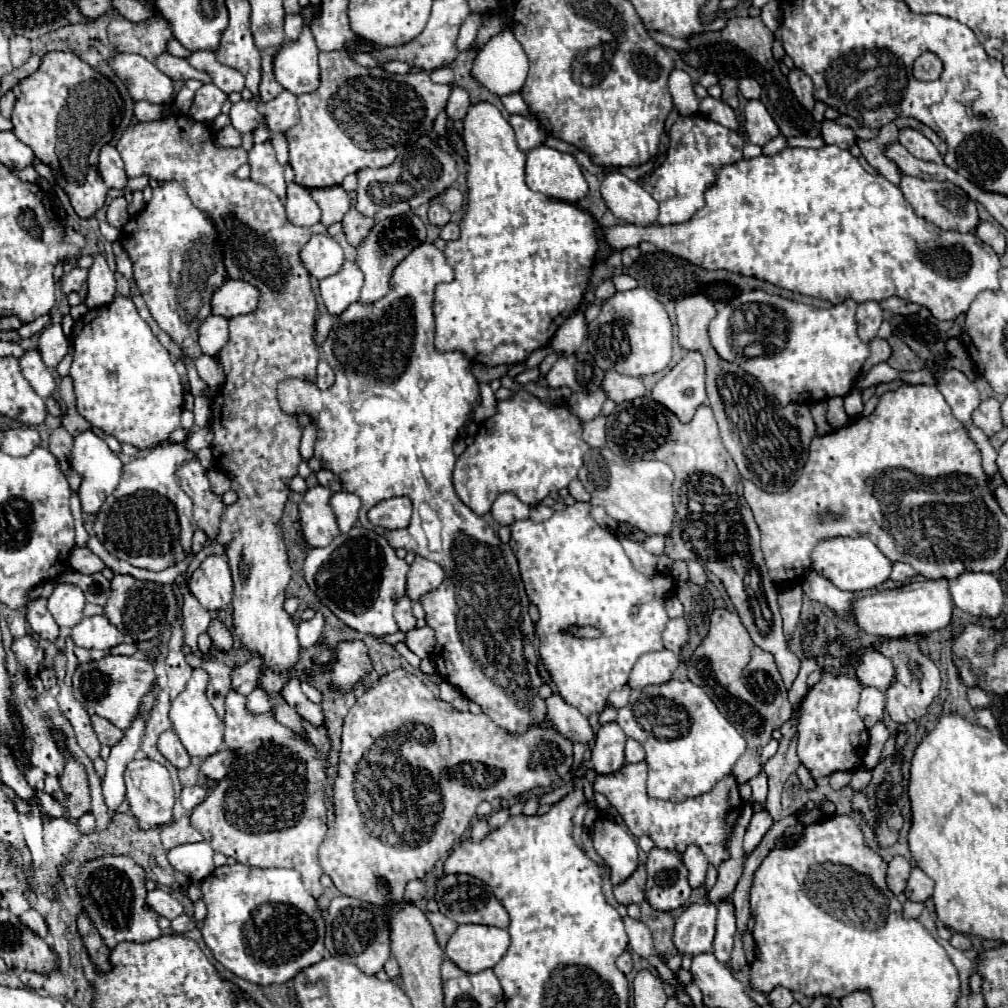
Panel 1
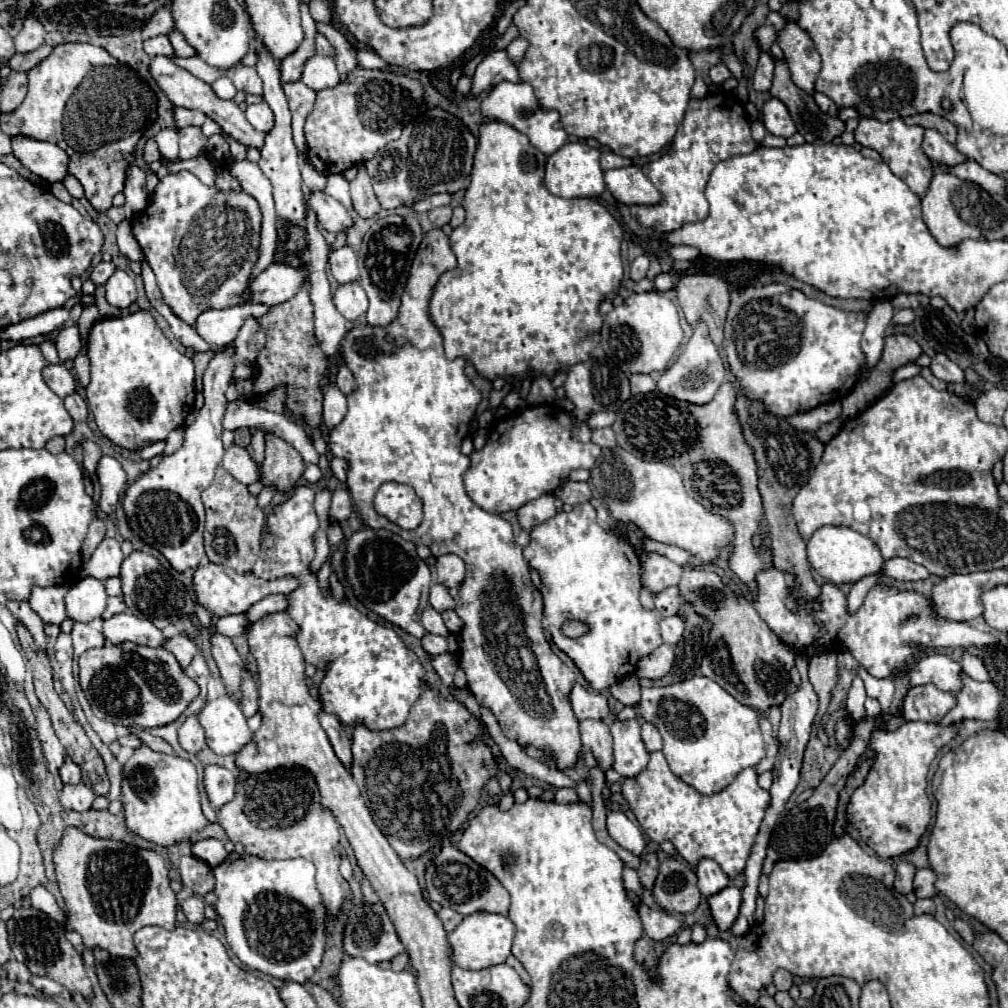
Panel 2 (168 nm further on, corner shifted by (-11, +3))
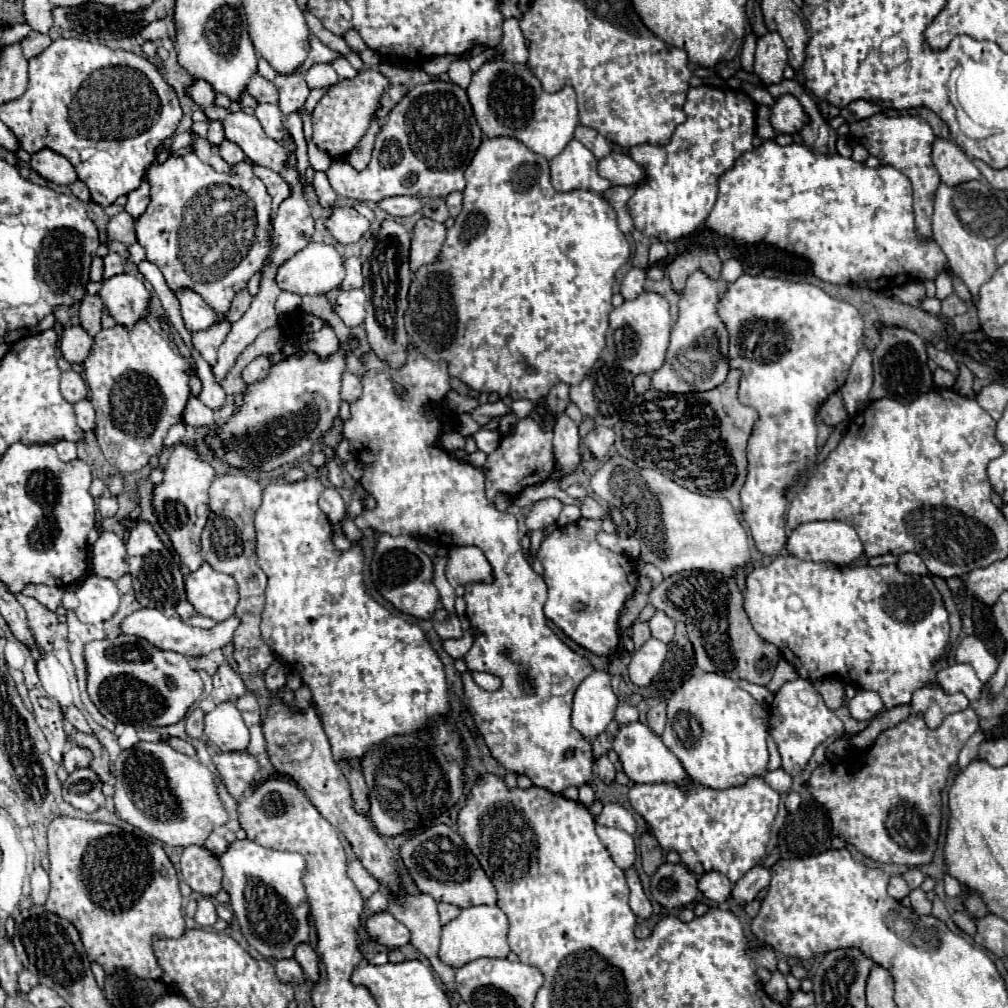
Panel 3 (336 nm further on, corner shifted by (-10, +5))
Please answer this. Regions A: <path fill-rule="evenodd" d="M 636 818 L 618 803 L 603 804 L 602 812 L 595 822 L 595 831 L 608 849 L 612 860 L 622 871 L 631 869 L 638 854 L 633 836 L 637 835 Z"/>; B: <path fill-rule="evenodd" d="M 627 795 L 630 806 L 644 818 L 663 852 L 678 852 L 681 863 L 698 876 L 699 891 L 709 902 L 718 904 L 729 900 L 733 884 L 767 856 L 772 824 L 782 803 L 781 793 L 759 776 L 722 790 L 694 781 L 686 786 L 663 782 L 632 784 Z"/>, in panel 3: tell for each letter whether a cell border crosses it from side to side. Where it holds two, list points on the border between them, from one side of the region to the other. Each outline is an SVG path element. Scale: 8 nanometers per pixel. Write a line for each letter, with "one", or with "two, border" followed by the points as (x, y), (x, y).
A: two, border (596, 821), (606, 826), (624, 830), (632, 836)
B: two, border (698, 877), (707, 870), (718, 870), (732, 884)

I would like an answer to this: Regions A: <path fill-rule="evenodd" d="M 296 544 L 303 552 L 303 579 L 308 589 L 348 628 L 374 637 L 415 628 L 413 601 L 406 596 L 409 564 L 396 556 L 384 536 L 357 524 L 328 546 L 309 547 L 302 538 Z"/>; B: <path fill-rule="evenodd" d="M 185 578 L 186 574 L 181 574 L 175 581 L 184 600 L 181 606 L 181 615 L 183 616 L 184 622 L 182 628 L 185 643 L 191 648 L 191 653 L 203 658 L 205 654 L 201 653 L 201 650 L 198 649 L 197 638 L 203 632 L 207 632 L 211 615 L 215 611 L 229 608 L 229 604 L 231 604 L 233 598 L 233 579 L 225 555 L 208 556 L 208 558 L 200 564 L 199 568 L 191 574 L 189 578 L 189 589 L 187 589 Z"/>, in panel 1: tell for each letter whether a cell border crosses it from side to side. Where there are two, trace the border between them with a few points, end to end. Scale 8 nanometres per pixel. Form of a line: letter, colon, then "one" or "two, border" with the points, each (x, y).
A: two, border (405, 595), (401, 595), (396, 600), (392, 610), (392, 617), (399, 630)
B: two, border (189, 589), (197, 601), (211, 614)

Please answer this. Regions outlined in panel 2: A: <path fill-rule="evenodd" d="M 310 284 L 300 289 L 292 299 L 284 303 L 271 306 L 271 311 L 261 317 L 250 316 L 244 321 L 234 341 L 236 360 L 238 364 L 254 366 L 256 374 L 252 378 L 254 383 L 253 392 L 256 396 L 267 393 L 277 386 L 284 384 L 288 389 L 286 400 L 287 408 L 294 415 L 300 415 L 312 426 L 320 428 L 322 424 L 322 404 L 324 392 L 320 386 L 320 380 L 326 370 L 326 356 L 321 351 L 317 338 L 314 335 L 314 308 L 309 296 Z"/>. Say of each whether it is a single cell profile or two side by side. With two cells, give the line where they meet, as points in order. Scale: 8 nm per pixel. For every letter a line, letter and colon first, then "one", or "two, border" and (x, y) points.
A: two, border (258, 317), (257, 322), (264, 331), (265, 342), (256, 356), (254, 365)

